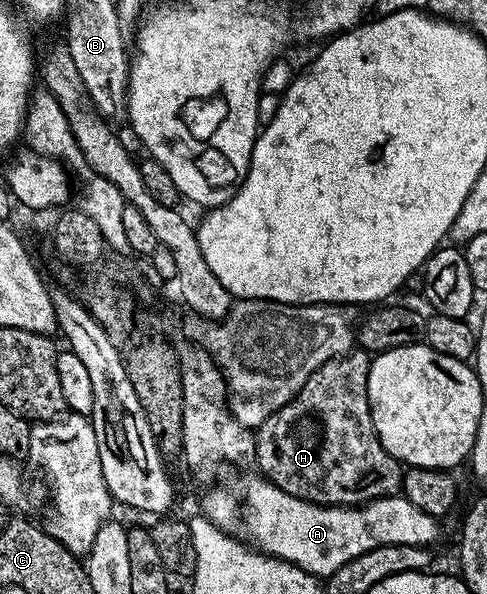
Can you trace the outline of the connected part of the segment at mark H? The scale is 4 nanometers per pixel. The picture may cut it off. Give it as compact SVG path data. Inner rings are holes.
M360 347L344 353L341 357L332 357L327 363L323 363L319 367L319 371L315 371L309 376L307 383L303 383L300 391L284 407L272 413L265 422L257 426L255 430L255 458L257 457L258 463L261 464L262 471L260 470L260 472L263 474L264 480L270 481L272 485L279 486L280 489L285 489L291 495L301 497L305 501L313 501L316 505L359 505L367 501L374 501L380 497L394 496L402 488L402 462L397 461L383 447L371 419L371 407L369 406L369 396L367 395L370 360L370 354Z

